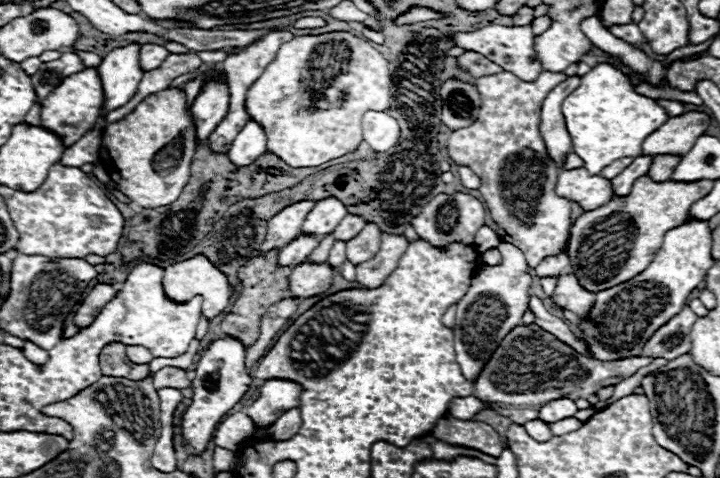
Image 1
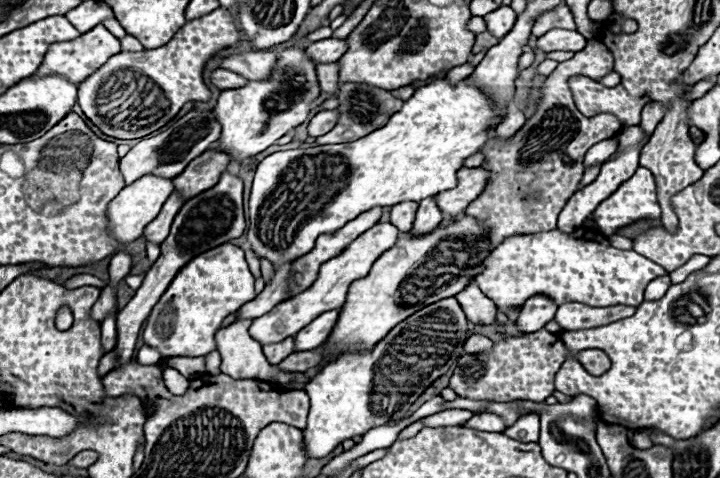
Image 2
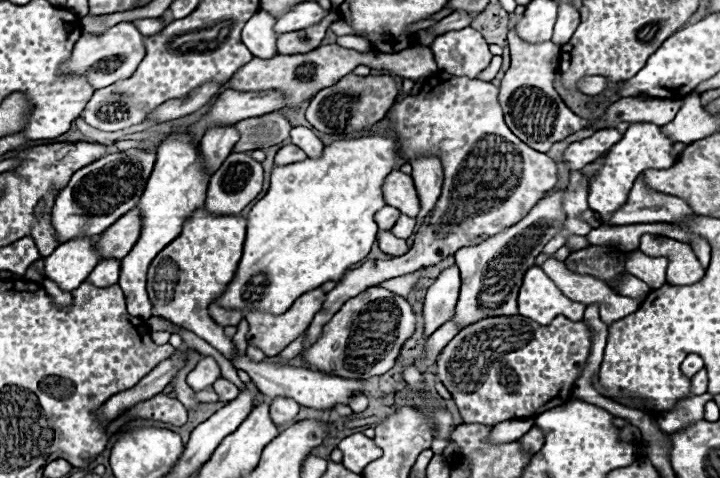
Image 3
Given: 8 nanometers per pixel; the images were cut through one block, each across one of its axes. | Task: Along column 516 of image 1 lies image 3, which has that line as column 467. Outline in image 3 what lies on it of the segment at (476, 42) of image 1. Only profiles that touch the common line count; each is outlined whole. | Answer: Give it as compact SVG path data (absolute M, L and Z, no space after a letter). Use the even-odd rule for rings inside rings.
M470 26L438 36L430 48L440 70L456 76L468 76L472 80L478 78L492 60L486 40Z

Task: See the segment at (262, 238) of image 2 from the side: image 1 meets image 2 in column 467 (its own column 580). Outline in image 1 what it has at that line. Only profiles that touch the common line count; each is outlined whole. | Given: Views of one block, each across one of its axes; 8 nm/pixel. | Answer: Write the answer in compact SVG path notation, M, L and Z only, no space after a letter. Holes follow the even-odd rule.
M596 64L580 78L580 86L562 104L562 116L572 138L574 154L584 160L584 168L590 176L600 174L602 168L618 158L640 156L646 136L668 120L664 108L652 98L636 94L628 76L610 64Z

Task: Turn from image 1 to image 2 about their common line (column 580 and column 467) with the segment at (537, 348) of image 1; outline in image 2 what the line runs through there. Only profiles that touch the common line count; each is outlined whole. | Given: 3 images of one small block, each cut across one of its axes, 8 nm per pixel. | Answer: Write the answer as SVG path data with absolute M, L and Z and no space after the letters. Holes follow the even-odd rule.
M538 330L518 338L504 338L494 344L488 356L462 356L450 378L450 388L472 400L534 400L544 402L554 392L554 376L568 358L568 350L558 334Z

